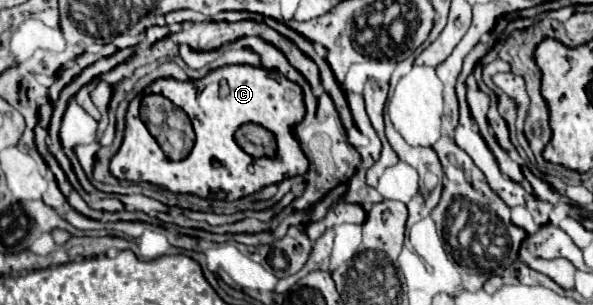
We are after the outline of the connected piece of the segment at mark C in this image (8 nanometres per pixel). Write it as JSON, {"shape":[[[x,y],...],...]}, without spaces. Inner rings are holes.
{"shape":[[[226,65],[210,71],[200,81],[182,83],[176,79],[158,79],[144,91],[144,94],[151,93],[170,97],[174,105],[186,111],[196,129],[196,145],[192,153],[182,161],[166,159],[157,141],[140,119],[139,110],[143,98],[140,94],[128,106],[124,141],[110,161],[110,171],[118,179],[136,183],[146,181],[172,193],[190,193],[202,199],[212,199],[218,191],[222,191],[226,199],[236,201],[268,185],[278,185],[288,177],[304,175],[308,171],[308,159],[294,135],[296,125],[304,119],[306,113],[304,95],[302,89],[296,83],[288,81],[280,71],[268,71],[264,67],[252,65]],[[246,123],[262,125],[264,129],[270,129],[274,133],[278,141],[276,159],[254,159],[238,147],[234,133]]]}

